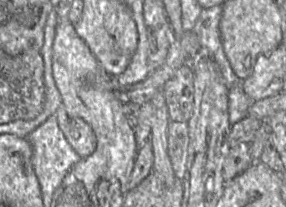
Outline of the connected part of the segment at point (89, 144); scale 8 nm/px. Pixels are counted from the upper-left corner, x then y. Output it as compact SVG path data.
M61 104L56 112L58 126L73 150L85 158L93 153L96 148L96 136L91 126L82 118L73 116Z

